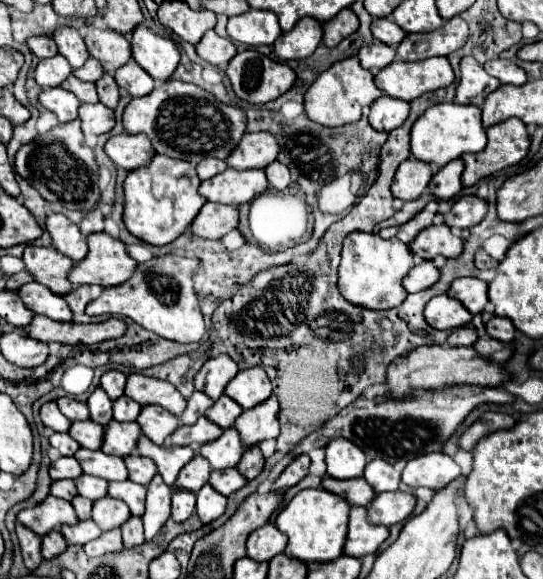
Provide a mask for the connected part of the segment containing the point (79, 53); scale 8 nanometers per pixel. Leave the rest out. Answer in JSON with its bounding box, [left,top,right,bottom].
[51,25,89,67]

